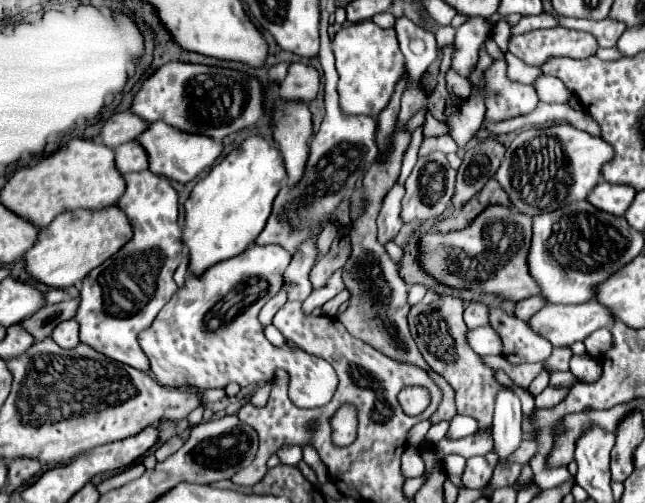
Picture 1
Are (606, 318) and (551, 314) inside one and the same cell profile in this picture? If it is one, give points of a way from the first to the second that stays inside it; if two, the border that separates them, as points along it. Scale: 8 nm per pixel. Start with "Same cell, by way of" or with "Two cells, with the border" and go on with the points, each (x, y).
Same cell, by way of (575, 330)

